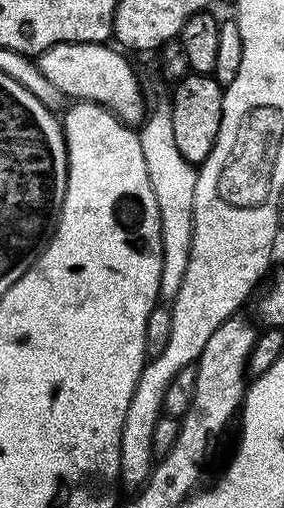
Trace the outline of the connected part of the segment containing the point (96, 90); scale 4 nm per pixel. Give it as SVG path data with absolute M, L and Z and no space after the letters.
M55 44L37 59L39 69L48 81L66 97L104 105L128 125L138 124L145 115L139 81L130 63L108 44Z

